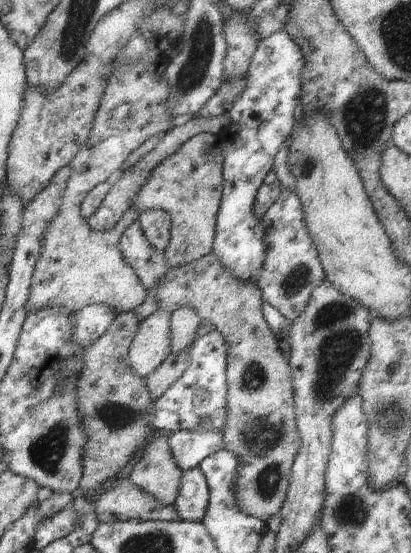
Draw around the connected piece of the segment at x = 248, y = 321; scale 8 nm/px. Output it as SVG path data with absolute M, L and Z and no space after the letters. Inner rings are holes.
M210 252L208 256L202 256L200 260L194 260L191 264L186 264L186 266L172 266L168 270L168 275L164 276L162 280L158 282L160 286L156 290L152 290L152 296L156 296L156 302L159 304L159 309L171 314L178 310L178 308L184 308L184 306L192 306L192 309L199 313L201 320L206 321L214 325L218 332L222 333L226 341L228 342L228 419L226 428L224 428L223 434L225 439L225 449L228 452L232 452L236 458L238 458L238 472L236 472L236 500L238 500L238 506L244 514L248 514L254 518L262 520L267 523L272 516L277 516L281 514L282 508L284 507L284 502L287 500L287 493L291 487L292 472L295 465L297 456L299 455L300 448L302 447L303 441L300 438L299 425L297 424L298 413L296 411L295 404L295 386L293 385L293 377L291 374L291 365L282 356L281 347L279 344L279 338L276 333L271 330L268 326L268 322L264 320L263 314L263 293L261 292L259 285L254 282L248 282L248 280L240 280L238 276L235 276L230 269L223 269L223 261L220 260L214 252Z

